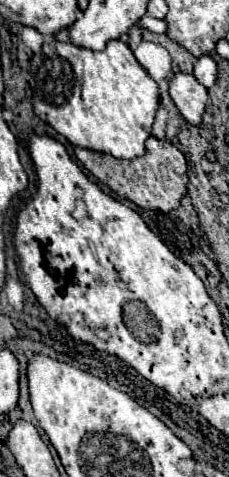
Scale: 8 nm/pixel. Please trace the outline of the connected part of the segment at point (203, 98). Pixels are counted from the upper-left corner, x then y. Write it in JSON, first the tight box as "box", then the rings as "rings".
{"box":[169,70,207,124],"rings":[[[177,70],[169,82],[169,94],[189,124],[199,124],[207,104],[207,88],[193,74]]]}

